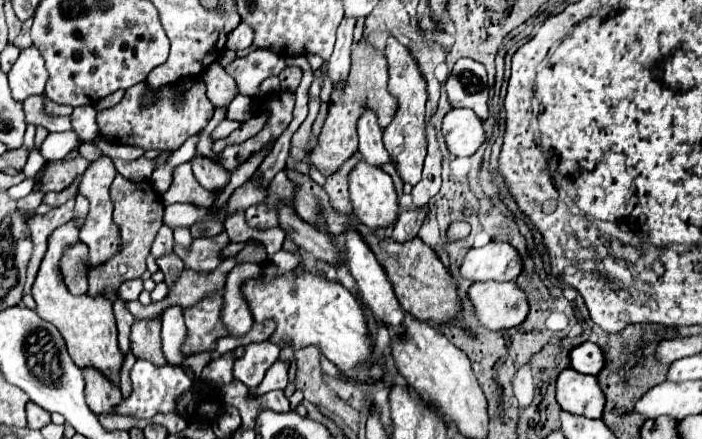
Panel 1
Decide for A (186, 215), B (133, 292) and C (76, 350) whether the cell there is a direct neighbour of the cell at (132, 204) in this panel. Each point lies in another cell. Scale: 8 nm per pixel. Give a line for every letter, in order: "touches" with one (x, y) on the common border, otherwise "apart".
A: touches (162, 215)
B: touches (122, 283)
C: touches (101, 295)

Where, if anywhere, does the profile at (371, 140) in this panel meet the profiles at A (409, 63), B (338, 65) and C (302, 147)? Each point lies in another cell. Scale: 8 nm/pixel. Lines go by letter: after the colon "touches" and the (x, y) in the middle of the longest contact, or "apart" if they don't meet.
A: touches (385, 147)
B: apart
C: apart

